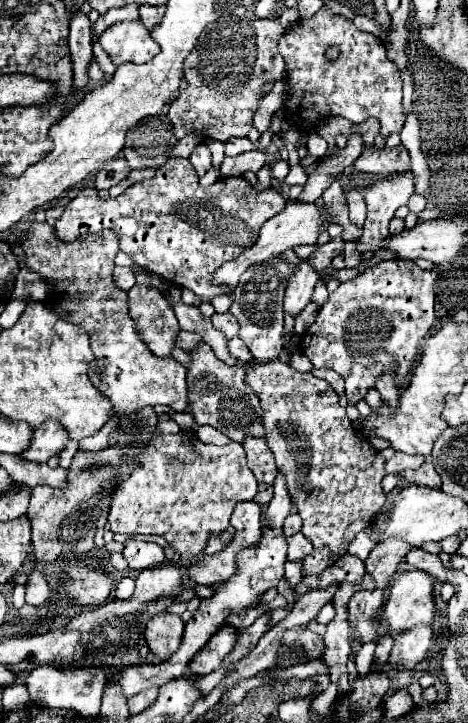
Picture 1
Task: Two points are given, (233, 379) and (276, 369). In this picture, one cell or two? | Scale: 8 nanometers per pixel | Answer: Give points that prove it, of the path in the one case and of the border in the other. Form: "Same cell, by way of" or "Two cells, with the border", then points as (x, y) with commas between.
Two cells, with the border (247, 368), (244, 381), (245, 384), (251, 387), (251, 390), (255, 392), (259, 399), (262, 410), (262, 423), (265, 429), (264, 437)

